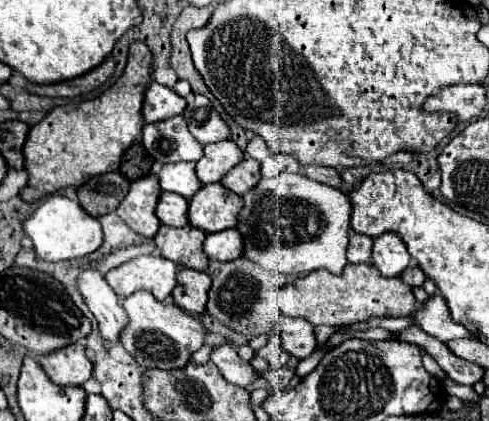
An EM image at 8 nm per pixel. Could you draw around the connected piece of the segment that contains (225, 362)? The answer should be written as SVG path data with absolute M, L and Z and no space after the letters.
M219 345L211 351L211 357L209 357L209 363L213 363L219 373L233 385L239 385L239 387L245 387L249 385L251 381L255 381L259 375L253 371L253 367L249 363L243 363L237 355L237 351L229 345Z

